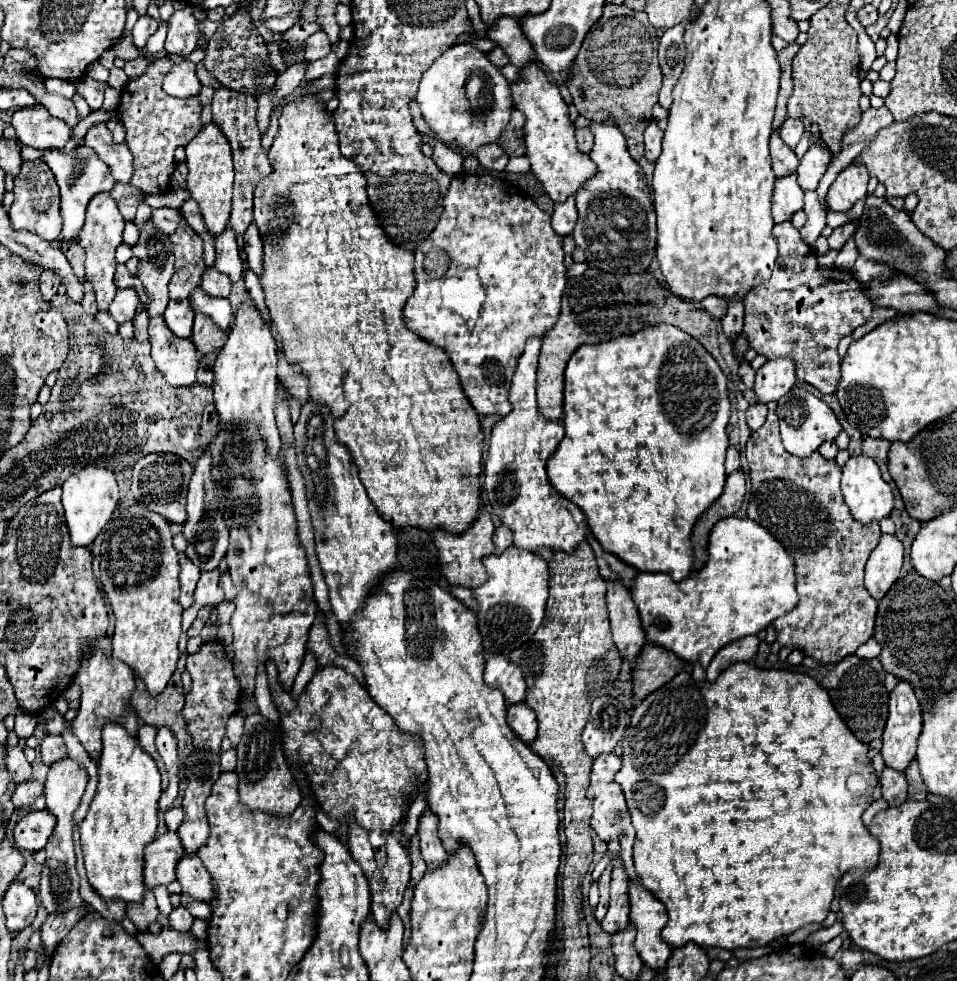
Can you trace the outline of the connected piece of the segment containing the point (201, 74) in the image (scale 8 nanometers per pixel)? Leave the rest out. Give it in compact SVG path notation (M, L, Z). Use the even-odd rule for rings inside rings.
M201 62L196 64L196 73L202 86L213 87L214 89L218 89L222 86L219 81L214 79L212 75L206 71L206 68Z

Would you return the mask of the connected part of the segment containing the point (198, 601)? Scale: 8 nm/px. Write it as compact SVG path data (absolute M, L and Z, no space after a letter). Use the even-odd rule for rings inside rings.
M202 571L200 581L194 589L194 603L184 609L182 615L182 631L188 631L188 627L192 625L192 621L196 619L196 613L204 607L204 605L218 605L220 601L224 601L224 593L218 587L218 579L220 579L220 571Z

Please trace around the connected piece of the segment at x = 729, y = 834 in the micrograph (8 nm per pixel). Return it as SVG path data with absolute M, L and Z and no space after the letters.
M732 663L714 683L696 683L690 673L678 673L668 685L662 685L650 693L640 705L634 707L632 719L622 739L622 767L614 781L626 795L626 805L636 829L634 841L634 865L642 885L652 891L668 911L668 923L662 929L662 939L672 947L686 945L688 941L704 947L762 947L774 939L794 933L808 923L820 923L830 911L836 881L852 867L874 869L878 865L878 841L868 833L862 823L864 809L874 801L872 791L878 777L868 761L868 747L858 741L844 725L826 689L808 675L792 673L784 669L758 669L750 663Z

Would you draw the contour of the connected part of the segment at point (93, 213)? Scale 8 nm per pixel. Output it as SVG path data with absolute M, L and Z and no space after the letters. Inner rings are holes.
M108 193L96 195L88 205L86 223L78 235L78 245L86 251L86 279L92 283L98 311L106 311L118 291L114 283L114 269L116 269L114 251L122 243L122 231L124 231L124 217L120 215L114 199Z

